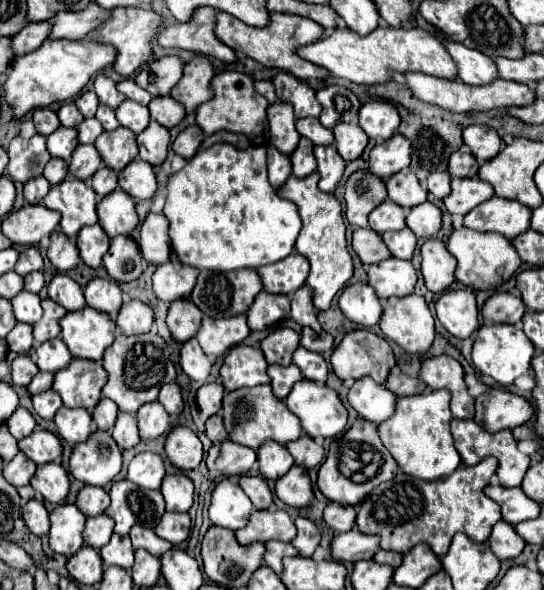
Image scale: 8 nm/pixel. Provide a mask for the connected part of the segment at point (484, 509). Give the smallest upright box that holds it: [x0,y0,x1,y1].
[357,456,501,558]

